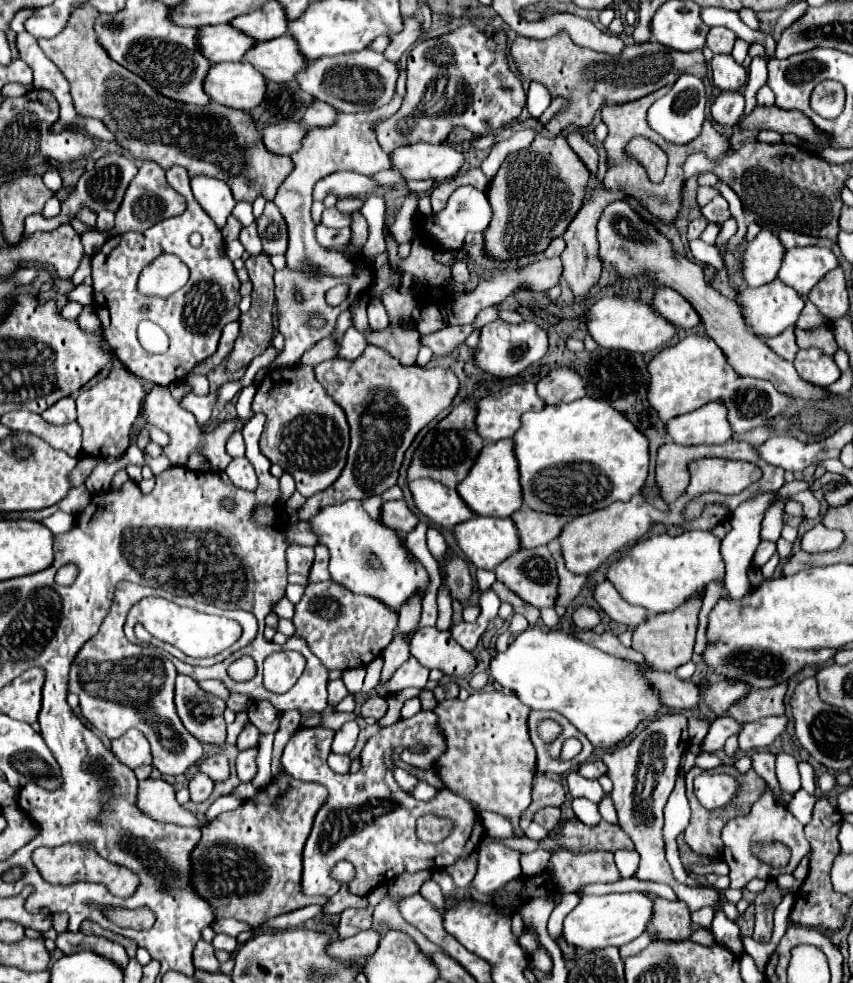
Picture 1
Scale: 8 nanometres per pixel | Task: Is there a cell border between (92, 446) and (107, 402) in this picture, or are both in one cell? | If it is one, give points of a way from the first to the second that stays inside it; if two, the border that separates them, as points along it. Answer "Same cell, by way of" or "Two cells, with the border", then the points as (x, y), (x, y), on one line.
Same cell, by way of (99, 425)

